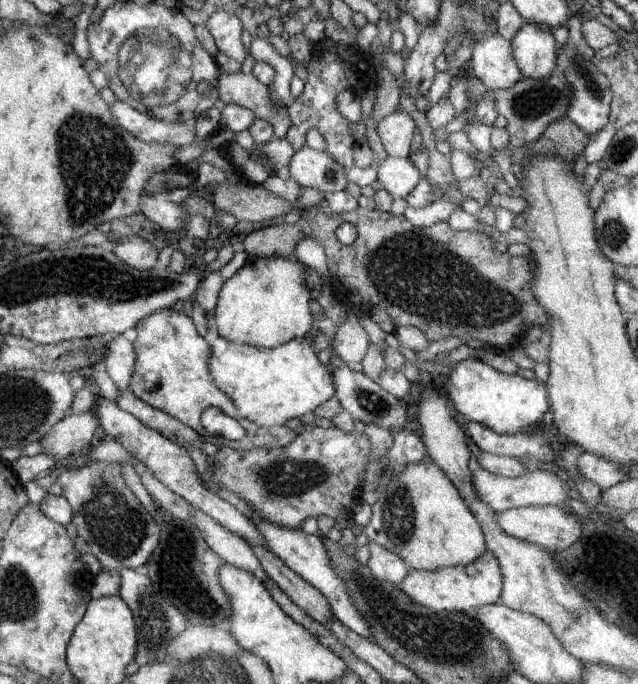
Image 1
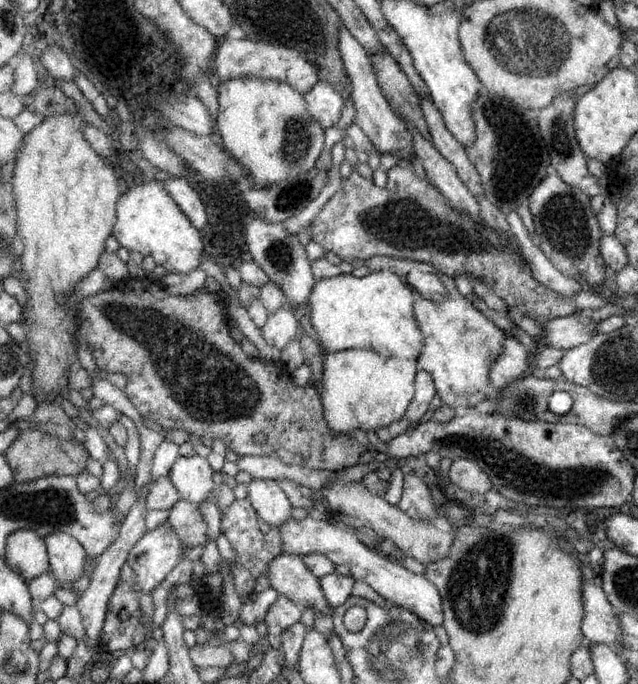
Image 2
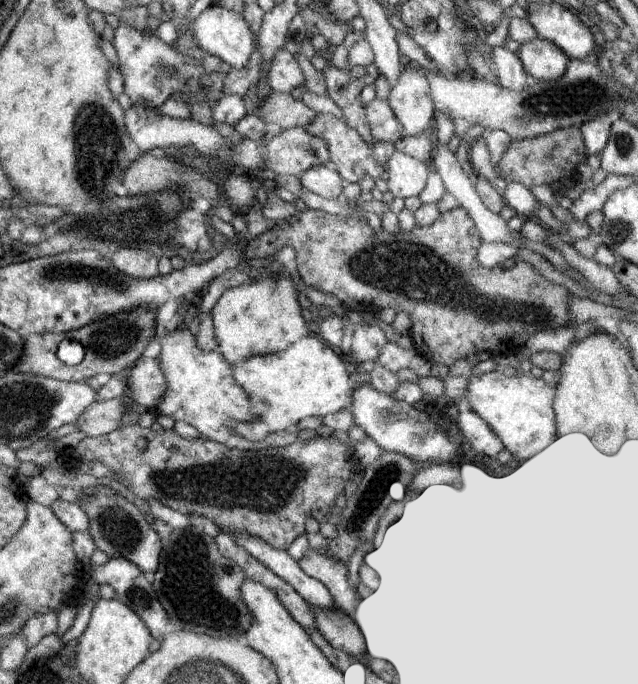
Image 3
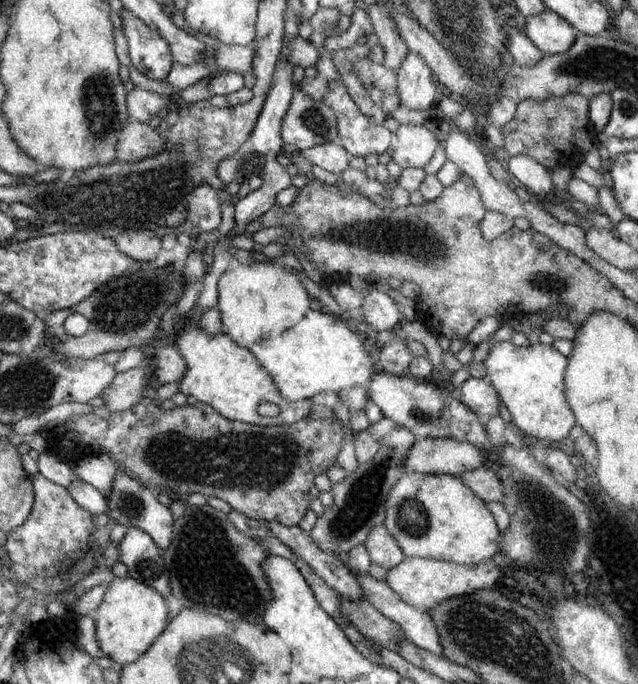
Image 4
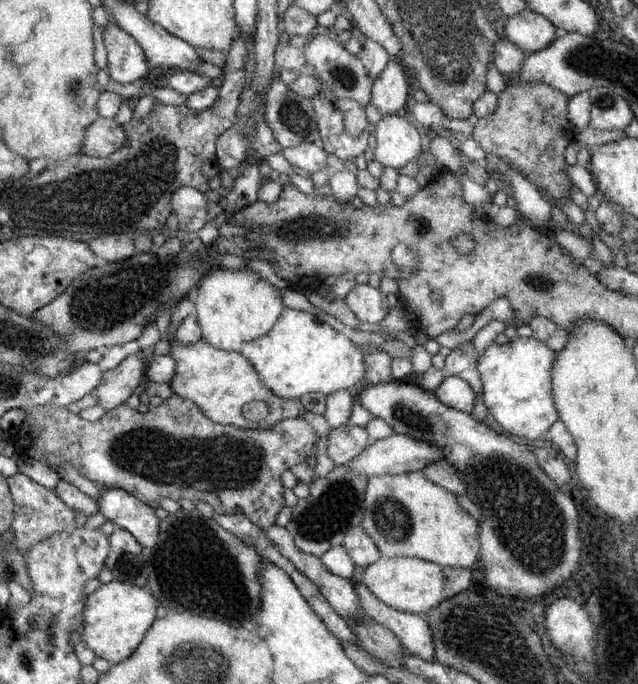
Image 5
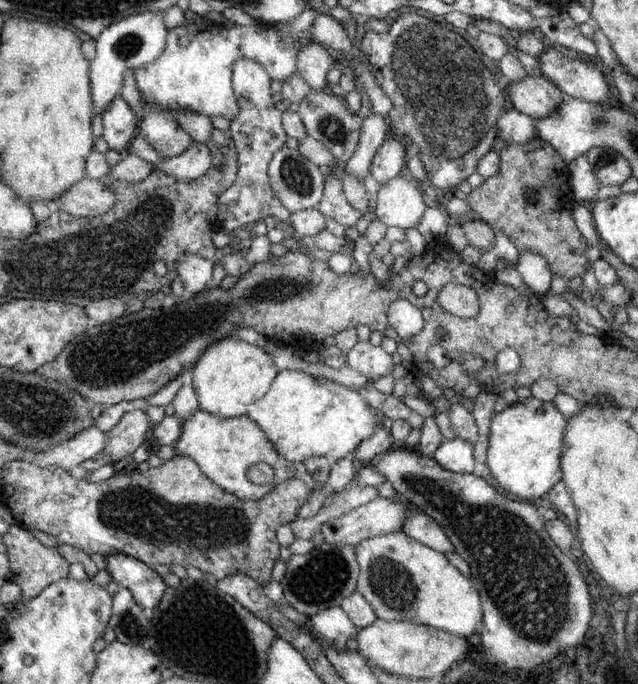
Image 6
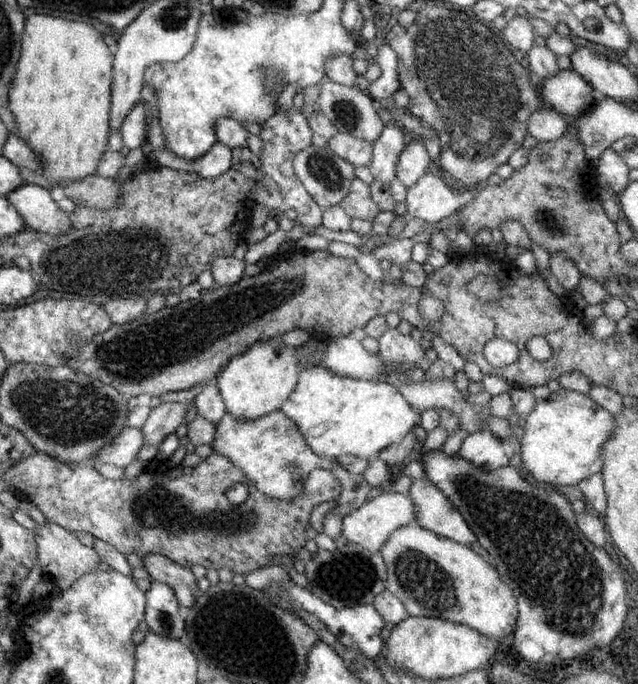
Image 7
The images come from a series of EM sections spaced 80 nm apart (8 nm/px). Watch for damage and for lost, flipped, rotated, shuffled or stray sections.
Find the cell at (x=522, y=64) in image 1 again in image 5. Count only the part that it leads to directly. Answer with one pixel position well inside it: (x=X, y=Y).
(x=530, y=31)

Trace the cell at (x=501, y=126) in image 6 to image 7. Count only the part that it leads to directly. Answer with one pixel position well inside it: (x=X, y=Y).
(x=546, y=126)

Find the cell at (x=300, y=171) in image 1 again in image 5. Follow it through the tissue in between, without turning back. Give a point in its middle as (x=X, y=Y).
(x=308, y=158)

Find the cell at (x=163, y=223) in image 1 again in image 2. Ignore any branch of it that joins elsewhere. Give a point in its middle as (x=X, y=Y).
(x=415, y=501)

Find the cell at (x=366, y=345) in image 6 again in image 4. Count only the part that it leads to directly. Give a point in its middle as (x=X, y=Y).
(x=380, y=312)

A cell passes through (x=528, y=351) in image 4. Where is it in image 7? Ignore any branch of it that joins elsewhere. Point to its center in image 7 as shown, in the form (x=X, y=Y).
(x=562, y=442)

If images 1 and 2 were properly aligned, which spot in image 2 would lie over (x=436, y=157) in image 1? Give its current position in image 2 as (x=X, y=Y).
(x=153, y=485)

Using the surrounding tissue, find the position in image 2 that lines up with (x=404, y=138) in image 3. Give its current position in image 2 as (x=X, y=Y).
(x=179, y=513)

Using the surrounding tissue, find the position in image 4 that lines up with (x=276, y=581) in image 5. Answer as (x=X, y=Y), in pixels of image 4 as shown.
(x=295, y=583)

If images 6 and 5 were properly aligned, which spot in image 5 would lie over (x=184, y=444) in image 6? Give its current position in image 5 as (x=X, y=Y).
(x=185, y=384)

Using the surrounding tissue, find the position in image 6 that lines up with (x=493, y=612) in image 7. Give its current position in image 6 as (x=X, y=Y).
(x=461, y=621)

